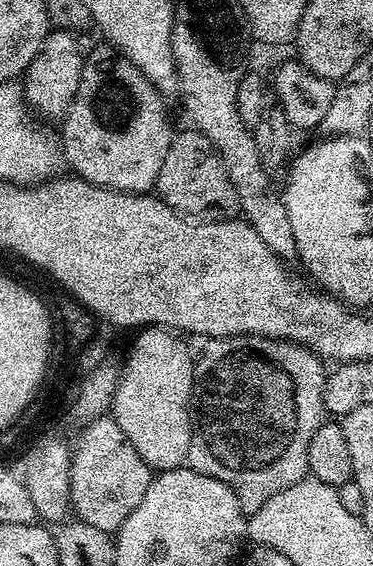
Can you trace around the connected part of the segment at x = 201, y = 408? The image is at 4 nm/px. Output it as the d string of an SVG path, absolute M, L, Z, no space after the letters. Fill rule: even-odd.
M229 335L227 339L205 340L206 348L203 349L202 355L197 356L196 366L194 369L194 398L192 400L192 434L188 453L186 454L186 463L191 471L198 471L202 475L207 475L213 479L218 479L226 483L234 490L234 496L238 499L243 512L253 513L260 510L271 497L296 485L302 479L307 478L310 466L308 465L308 445L320 429L324 420L327 418L325 389L327 368L323 360L315 355L308 347L300 343L292 343L289 339L265 339L262 335Z

